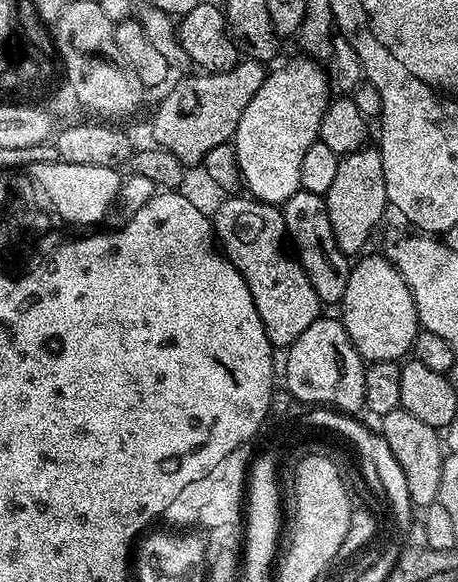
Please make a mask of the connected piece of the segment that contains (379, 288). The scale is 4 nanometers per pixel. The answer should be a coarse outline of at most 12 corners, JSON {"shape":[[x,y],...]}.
{"shape":[[381,254],[349,269],[339,319],[362,360],[400,361],[413,295]]}

